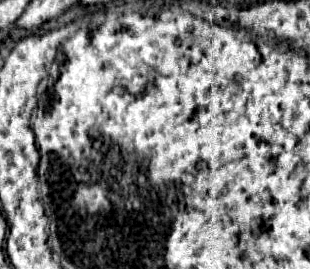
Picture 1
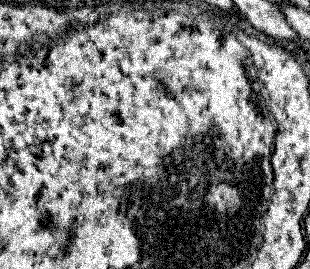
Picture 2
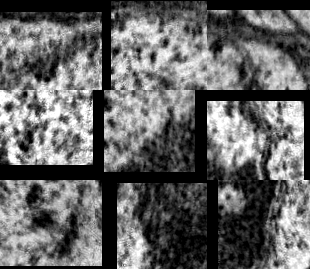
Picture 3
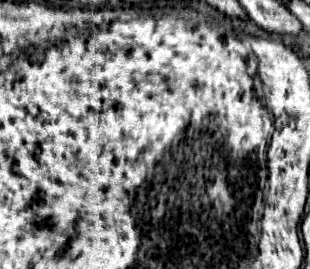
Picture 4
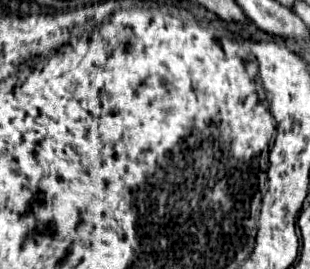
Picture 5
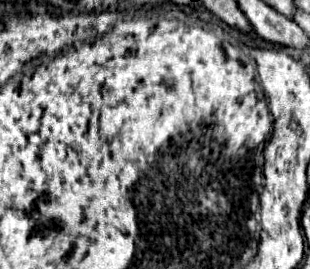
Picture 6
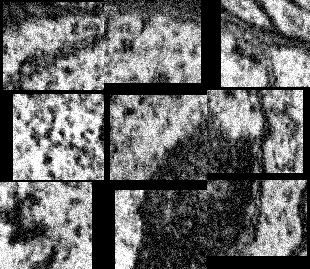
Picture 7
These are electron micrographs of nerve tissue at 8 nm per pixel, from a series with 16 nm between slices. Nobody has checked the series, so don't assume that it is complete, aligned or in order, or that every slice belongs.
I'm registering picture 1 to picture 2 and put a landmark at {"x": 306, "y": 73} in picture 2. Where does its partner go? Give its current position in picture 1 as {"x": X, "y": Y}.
{"x": 0, "y": 67}

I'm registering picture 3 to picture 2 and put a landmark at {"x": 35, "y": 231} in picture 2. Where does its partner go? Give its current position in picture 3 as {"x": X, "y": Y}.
{"x": 31, "y": 229}

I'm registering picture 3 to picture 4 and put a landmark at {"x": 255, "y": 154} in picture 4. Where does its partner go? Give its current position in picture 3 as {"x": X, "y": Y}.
{"x": 251, "y": 168}

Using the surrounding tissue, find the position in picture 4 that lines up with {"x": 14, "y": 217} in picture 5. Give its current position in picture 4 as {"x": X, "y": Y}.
{"x": 13, "y": 212}

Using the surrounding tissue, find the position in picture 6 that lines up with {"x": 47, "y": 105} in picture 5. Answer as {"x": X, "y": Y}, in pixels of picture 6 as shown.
{"x": 51, "y": 103}

